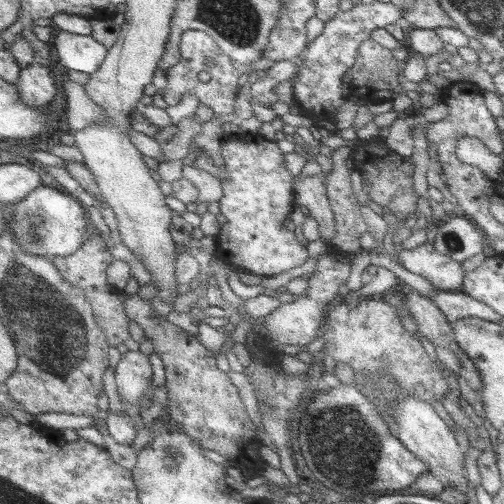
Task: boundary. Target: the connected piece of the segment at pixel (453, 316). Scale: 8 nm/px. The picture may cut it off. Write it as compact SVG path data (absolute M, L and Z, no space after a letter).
M438 289L431 294L436 304L448 315L454 325L461 318L478 317L484 320L500 322L501 318L489 306L478 302L464 292Z

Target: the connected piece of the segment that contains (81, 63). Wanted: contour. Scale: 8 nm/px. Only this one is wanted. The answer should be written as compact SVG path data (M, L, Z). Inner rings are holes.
M59 31L52 40L59 54L60 66L65 70L78 70L93 75L100 70L109 55L108 48L94 36Z

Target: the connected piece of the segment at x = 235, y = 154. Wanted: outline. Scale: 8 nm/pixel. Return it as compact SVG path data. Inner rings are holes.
M234 136L230 144L221 145L221 155L224 158L225 168L218 164L218 156L214 152L202 151L196 158L194 166L216 176L223 187L224 196L219 201L221 213L227 218L227 223L219 234L222 248L232 258L226 258L230 265L236 269L252 271L263 277L278 276L282 272L294 271L294 268L306 264L310 258L307 246L298 240L296 232L287 227L287 219L297 206L297 193L294 188L296 176L290 174L286 166L286 154L281 146L268 136Z

